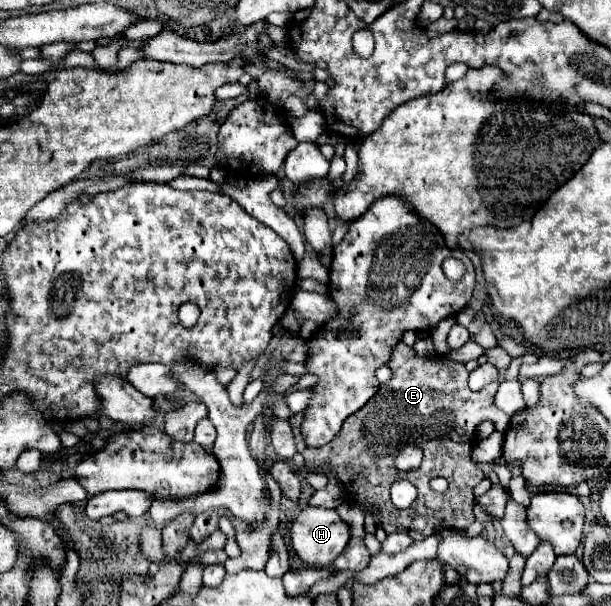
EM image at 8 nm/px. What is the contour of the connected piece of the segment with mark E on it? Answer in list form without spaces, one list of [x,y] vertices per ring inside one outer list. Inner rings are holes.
[[[403,342],[393,346],[387,366],[393,370],[393,378],[387,384],[381,384],[375,398],[343,422],[341,432],[327,446],[315,450],[315,458],[307,458],[305,454],[307,470],[317,472],[317,468],[327,462],[327,478],[333,478],[355,502],[363,504],[369,516],[373,516],[373,508],[377,508],[381,528],[387,534],[407,532],[411,538],[423,540],[431,534],[431,522],[451,522],[451,526],[467,530],[475,522],[473,490],[485,478],[479,464],[471,458],[477,426],[483,420],[493,420],[495,428],[503,430],[509,422],[509,418],[493,404],[499,384],[495,382],[473,392],[467,386],[469,372],[463,362],[439,354],[421,358]],[[407,444],[423,450],[423,462],[417,470],[401,472],[395,466],[395,458]],[[437,476],[449,482],[449,488],[443,494],[433,494],[435,490],[429,486]],[[399,478],[413,482],[419,492],[417,500],[407,510],[395,508],[389,498],[389,488]]]

